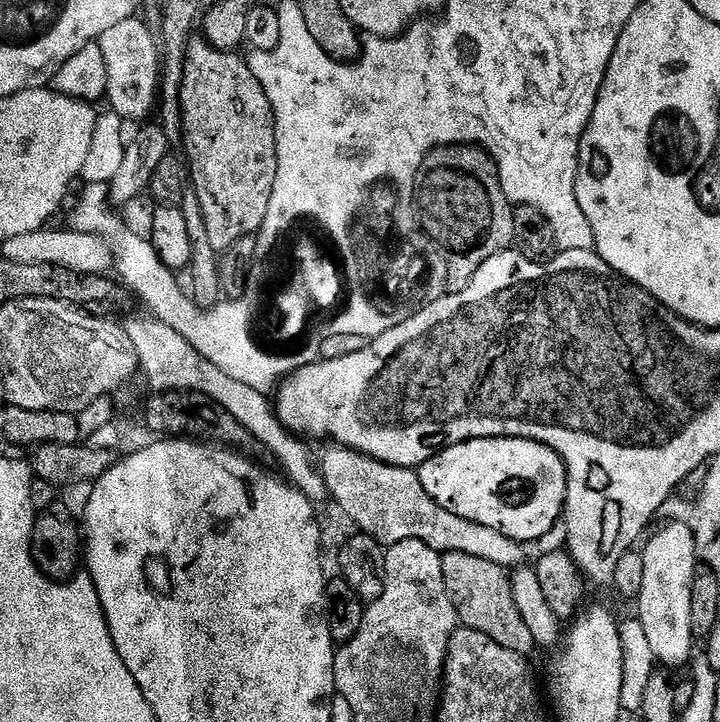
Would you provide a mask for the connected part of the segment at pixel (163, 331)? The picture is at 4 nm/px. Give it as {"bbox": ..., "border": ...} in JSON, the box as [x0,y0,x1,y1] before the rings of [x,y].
{"bbox":[123,316,329,506],"border":[[[145,316],[144,319],[134,318],[125,322],[123,329],[135,351],[137,367],[141,373],[144,371],[144,376],[153,387],[153,391],[167,390],[181,394],[197,392],[198,395],[205,396],[208,399],[205,401],[226,410],[228,416],[239,422],[251,439],[253,436],[258,443],[264,444],[265,450],[280,463],[279,471],[299,488],[302,494],[306,494],[313,506],[329,503],[328,487],[314,459],[314,452],[312,456],[311,450],[304,445],[307,443],[295,433],[289,432],[277,419],[273,405],[265,393],[246,386],[246,382],[235,381],[228,374],[222,374],[218,366],[203,360],[194,350],[194,346],[190,346],[190,342],[182,338],[182,334],[170,330],[170,326],[166,326],[160,320],[151,316]]]}

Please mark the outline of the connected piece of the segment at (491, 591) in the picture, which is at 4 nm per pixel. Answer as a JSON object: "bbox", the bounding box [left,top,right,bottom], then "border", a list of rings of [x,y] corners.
{"bbox":[440,552,510,645],"border":[[[445,552],[440,557],[442,562],[442,588],[450,604],[453,604],[455,615],[464,628],[488,635],[494,643],[507,645],[508,612],[510,616],[510,592],[499,584],[501,573],[494,570],[494,565],[470,554]]]}

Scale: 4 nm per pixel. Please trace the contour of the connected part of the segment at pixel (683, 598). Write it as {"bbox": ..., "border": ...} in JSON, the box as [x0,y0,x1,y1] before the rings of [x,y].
{"bbox":[636,522,698,666],"border":[[[670,522],[643,545],[642,588],[636,599],[636,619],[642,625],[650,650],[659,665],[676,666],[688,656],[680,638],[690,616],[690,594],[698,572],[698,557],[693,534],[685,524]]]}

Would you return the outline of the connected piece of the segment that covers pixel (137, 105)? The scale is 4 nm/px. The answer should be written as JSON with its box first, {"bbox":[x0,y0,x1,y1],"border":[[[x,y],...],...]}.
{"bbox":[99,18,162,120],"border":[[[133,18],[118,22],[99,38],[100,53],[105,62],[106,104],[121,120],[142,120],[158,104],[158,89],[161,87],[162,52],[157,37],[140,21]]]}

